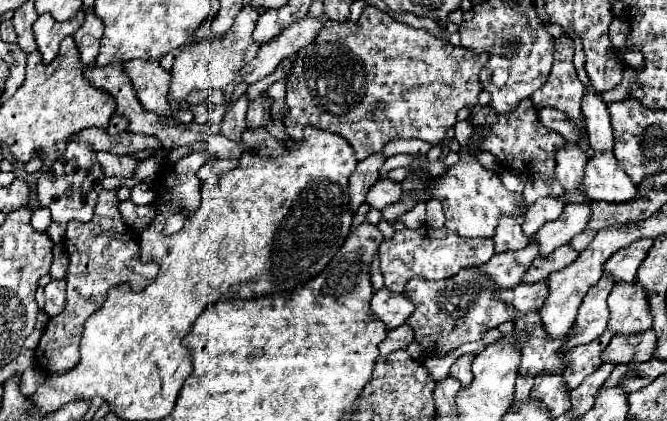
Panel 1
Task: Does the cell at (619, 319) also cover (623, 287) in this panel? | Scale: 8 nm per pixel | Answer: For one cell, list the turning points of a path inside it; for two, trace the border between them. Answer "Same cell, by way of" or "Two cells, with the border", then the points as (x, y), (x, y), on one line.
Same cell, by way of (617, 303)

